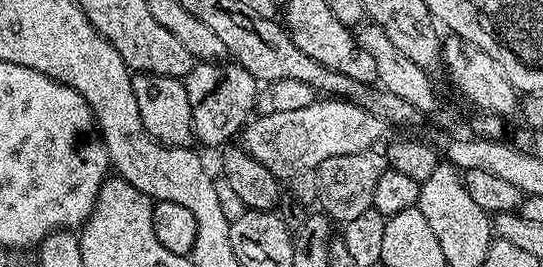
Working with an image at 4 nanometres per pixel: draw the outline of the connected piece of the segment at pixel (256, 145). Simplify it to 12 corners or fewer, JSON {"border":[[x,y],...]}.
{"border":[[350,100],[254,115],[243,147],[292,178],[386,143],[391,125]]}

